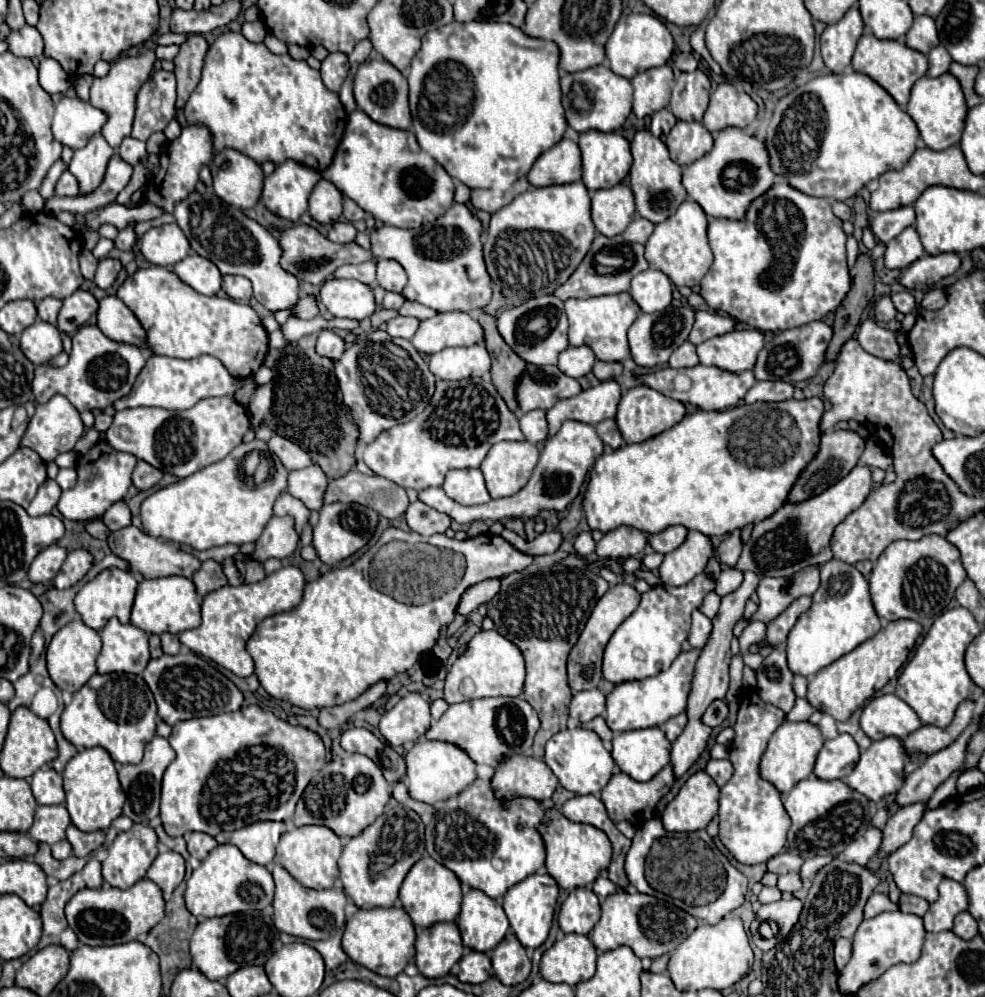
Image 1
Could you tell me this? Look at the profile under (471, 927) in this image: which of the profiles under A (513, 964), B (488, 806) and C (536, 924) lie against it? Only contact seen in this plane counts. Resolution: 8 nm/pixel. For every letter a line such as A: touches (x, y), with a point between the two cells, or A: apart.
A: touches (498, 943)
B: touches (484, 892)
C: touches (505, 913)

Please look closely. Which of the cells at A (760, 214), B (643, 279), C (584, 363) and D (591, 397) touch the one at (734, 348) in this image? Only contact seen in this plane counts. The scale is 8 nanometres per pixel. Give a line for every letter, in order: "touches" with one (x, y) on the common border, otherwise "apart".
A: touches (754, 328)
B: apart
C: apart
D: apart

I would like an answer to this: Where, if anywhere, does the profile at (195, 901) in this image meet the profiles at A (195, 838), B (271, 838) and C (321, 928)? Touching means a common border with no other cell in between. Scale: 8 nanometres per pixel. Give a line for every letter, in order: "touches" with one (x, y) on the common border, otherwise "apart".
A: touches (211, 851)
B: touches (244, 854)
C: touches (273, 887)

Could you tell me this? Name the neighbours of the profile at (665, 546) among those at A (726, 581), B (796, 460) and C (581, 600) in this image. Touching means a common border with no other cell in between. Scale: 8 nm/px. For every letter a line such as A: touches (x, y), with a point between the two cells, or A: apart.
A: apart
B: touches (668, 526)
C: apart

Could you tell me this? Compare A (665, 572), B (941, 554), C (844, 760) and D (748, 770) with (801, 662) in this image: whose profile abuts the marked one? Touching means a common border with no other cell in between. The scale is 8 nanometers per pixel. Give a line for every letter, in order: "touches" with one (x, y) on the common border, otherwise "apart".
A: apart
B: touches (872, 602)
C: apart
D: apart

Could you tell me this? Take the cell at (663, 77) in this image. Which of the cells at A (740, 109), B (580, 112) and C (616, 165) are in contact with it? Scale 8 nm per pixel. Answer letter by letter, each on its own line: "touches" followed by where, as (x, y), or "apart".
A: apart
B: touches (631, 96)
C: apart

